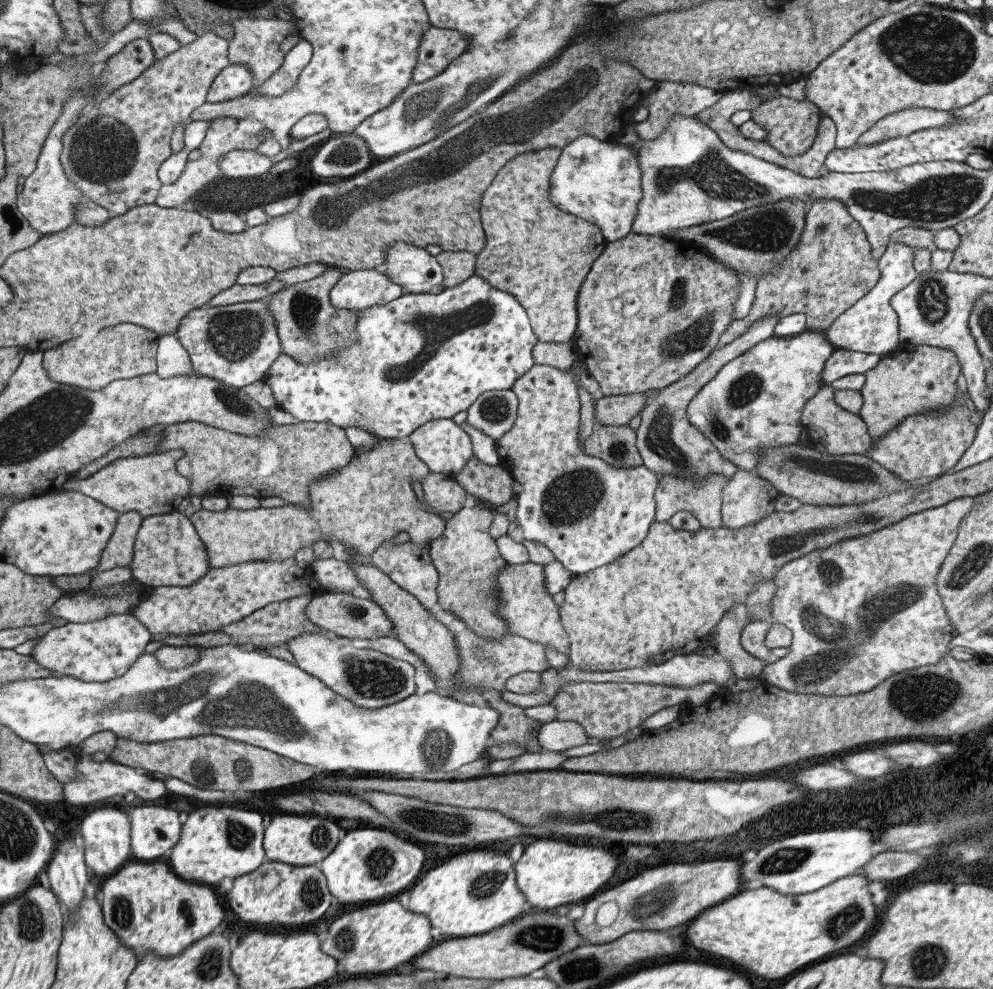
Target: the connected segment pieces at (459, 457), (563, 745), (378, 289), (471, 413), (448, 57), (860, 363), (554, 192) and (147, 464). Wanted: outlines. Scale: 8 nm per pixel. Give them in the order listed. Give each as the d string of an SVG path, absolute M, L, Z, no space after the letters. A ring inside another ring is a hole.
M435 419L420 425L411 432L408 441L412 445L414 454L427 466L431 473L447 472L455 474L465 460L472 458L470 440L465 438L451 438L449 432L453 434L455 423L451 419ZM443 430L441 438L439 432Z
M551 721L542 723L538 728L536 739L544 751L561 752L573 746L587 744L589 736L583 727L573 721Z
M379 269L347 271L333 285L328 296L335 308L357 312L370 306L383 306L401 296L401 287L389 282L389 279Z
M511 389L488 390L469 405L465 422L496 443L511 429L517 405L517 399Z
M426 29L420 38L411 85L431 80L439 74L451 60L466 50L466 42L466 36L453 29Z
M835 348L822 368L822 384L829 385L843 376L871 370L881 360L881 357L882 355L878 354Z
M581 135L568 142L562 149L556 165L550 174L549 198L555 208L567 212L571 216L582 218L601 231L607 242L623 238L631 232L631 223L636 215L637 203L641 200L641 169L638 154L628 145L620 145L611 139L601 140L593 135Z
M167 450L165 453L143 457L119 458L82 479L67 479L62 491L74 491L101 502L119 514L137 511L142 518L165 512L182 495L189 492L188 480L177 474L175 462L183 457L184 450Z

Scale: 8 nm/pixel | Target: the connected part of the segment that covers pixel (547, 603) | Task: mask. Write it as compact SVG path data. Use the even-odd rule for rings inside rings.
M533 562L507 565L503 570L497 571L494 578L494 596L498 598L496 614L505 621L506 629L512 635L553 647L568 656L568 637L561 626L558 607L546 591L542 572L543 567Z

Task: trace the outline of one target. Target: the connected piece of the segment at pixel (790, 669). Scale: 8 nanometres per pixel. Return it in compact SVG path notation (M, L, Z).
M973 497L955 498L951 502L909 515L869 534L843 539L830 544L827 548L812 550L800 556L800 558L791 560L781 566L772 577L774 593L771 604L769 604L768 618L770 621L786 626L792 634L792 639L788 646L789 652L785 656L778 658L775 662L765 665L757 679L797 694L841 696L871 690L892 674L901 673L904 670L914 669L918 666L932 665L940 661L943 655L948 652L947 644L951 642L953 632L942 607L941 598L938 597L938 589L934 585L935 579L950 546L956 539L961 519L972 509L973 501Z

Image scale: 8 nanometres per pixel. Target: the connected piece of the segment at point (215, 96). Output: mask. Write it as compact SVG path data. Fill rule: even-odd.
M229 63L213 79L205 102L220 103L245 96L249 92L251 76L252 72L245 65Z

